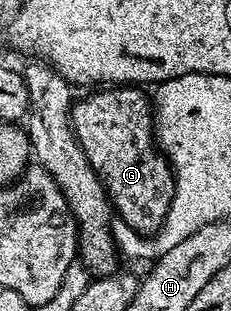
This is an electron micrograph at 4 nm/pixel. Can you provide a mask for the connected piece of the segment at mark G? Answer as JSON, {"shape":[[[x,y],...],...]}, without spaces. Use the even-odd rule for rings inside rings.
{"shape":[[[109,85],[104,89],[94,91],[97,91],[94,95],[89,95],[86,99],[78,98],[73,106],[69,108],[69,123],[73,126],[73,133],[77,138],[77,143],[83,149],[87,161],[93,167],[93,172],[100,177],[101,183],[105,187],[105,194],[109,197],[116,218],[122,223],[131,225],[131,229],[135,229],[139,234],[150,236],[165,223],[167,209],[173,196],[173,168],[169,166],[168,159],[166,159],[155,146],[155,111],[151,106],[150,96],[148,94],[144,95],[144,93],[141,92],[144,90],[137,85]]]}

